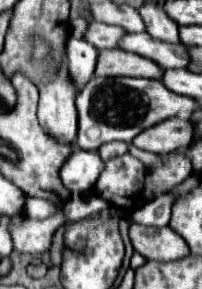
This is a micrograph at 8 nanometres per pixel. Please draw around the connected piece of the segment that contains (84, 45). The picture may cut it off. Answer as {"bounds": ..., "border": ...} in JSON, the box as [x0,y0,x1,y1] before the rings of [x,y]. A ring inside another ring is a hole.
{"bounds":[67,38,97,88],"border":[[[69,38],[67,42],[67,72],[71,82],[79,88],[89,82],[97,62],[97,48],[79,38]]]}

